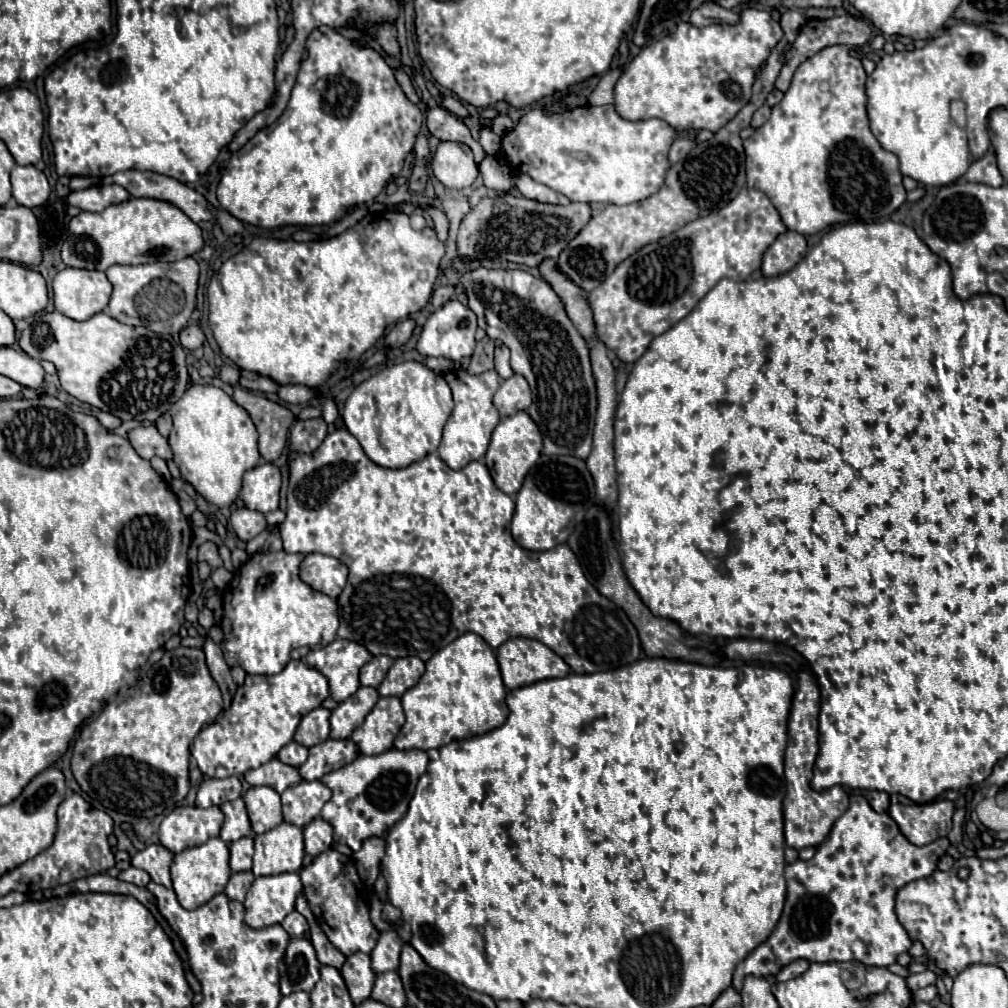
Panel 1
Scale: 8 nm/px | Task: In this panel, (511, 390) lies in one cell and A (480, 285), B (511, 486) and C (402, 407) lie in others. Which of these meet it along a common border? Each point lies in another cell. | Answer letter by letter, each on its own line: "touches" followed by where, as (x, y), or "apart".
A: touches (529, 388)
B: touches (513, 414)
C: apart

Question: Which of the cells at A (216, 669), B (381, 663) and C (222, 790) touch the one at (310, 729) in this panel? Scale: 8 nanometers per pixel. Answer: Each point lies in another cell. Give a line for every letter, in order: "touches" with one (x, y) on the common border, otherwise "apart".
A: apart
B: apart
C: apart

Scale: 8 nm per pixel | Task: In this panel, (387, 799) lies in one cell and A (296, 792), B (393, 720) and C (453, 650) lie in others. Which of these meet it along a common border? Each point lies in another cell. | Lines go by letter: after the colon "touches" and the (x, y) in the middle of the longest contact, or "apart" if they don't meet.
A: touches (329, 799)
B: touches (375, 754)
C: touches (411, 748)

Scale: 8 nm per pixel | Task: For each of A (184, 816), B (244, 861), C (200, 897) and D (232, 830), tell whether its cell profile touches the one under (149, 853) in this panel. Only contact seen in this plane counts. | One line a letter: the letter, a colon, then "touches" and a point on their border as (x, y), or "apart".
A: touches (165, 846)
B: apart
C: touches (170, 872)
D: apart

